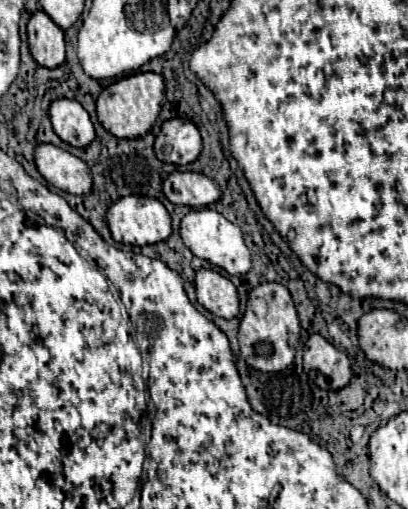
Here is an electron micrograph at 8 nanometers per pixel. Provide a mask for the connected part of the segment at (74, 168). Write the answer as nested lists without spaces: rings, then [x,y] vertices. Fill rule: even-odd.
[[[38,145],[36,165],[48,183],[66,193],[88,195],[92,191],[92,173],[88,165],[60,147]]]

